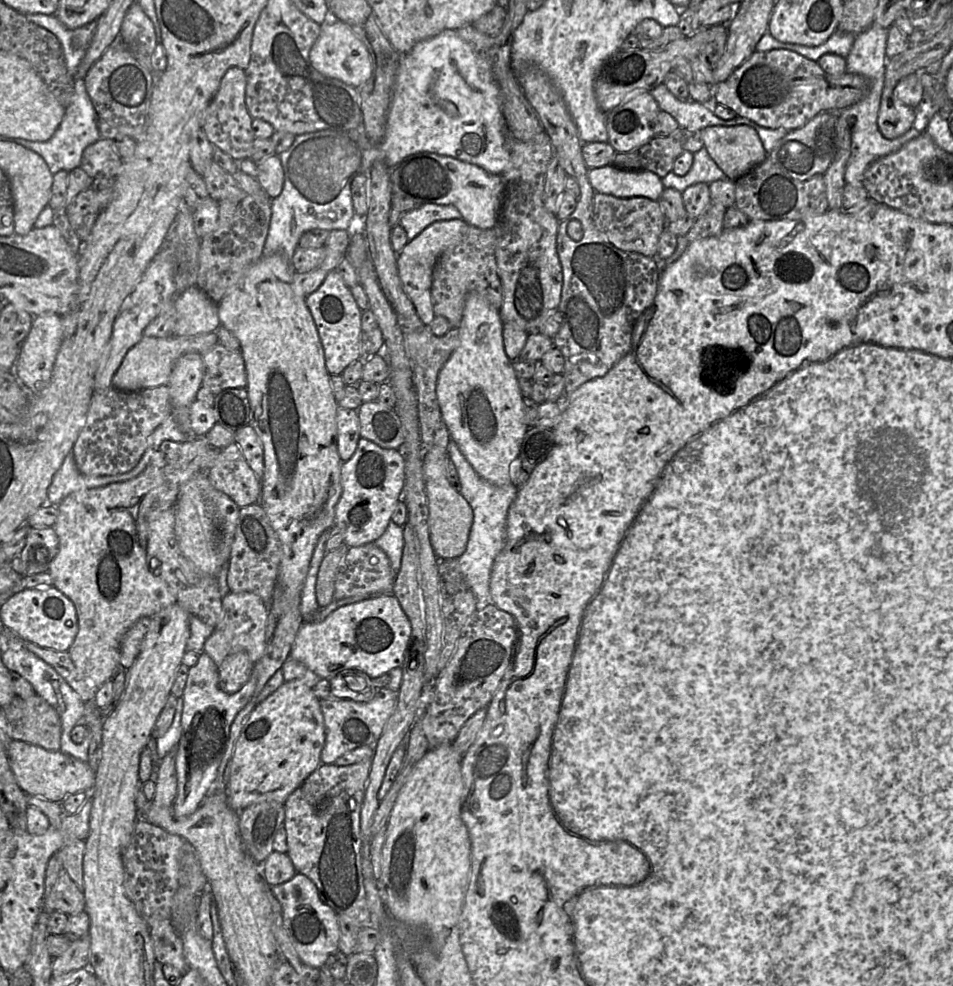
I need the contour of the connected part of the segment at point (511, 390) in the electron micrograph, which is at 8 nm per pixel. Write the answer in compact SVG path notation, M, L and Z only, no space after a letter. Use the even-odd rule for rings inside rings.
M470 294L465 302L459 326L459 343L439 372L436 394L443 420L454 441L475 472L487 482L504 486L511 483L511 468L519 455L524 435L528 429L523 398L517 387L512 361L505 353L503 327L499 310L481 295Z

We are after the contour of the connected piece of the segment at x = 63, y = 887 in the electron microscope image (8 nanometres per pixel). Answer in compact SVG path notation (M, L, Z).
M64 869L60 871L56 883L45 898L45 908L47 911L60 911L68 916L84 911L82 889L77 887Z

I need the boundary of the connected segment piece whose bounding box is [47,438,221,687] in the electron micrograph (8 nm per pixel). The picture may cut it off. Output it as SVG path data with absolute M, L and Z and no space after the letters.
M205 438L164 441L136 477L74 492L57 505L57 519L52 528L58 538L58 548L47 572L52 586L65 594L75 606L78 629L67 652L75 667L95 686L100 687L119 670L119 647L126 631L141 617L152 617L173 604L178 592L169 581L155 575L147 566L138 533L139 502L151 489L161 484L163 471L186 471L187 474L207 471L220 450L211 447Z

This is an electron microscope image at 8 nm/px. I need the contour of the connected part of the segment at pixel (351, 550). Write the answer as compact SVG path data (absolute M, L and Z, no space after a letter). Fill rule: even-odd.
M374 542L348 547L347 553L339 563L333 600L349 597L373 597L382 594L392 594L396 572L392 570L386 553Z

